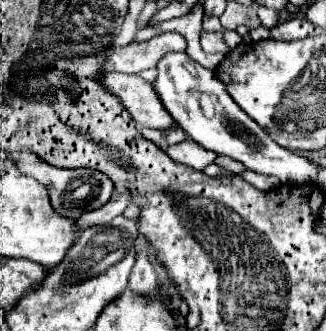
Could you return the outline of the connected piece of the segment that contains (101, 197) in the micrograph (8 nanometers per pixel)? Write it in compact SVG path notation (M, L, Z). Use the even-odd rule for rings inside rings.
M37 160L37 164L21 164L17 162L19 170L27 176L33 176L35 180L39 180L47 190L49 190L49 198L51 198L51 206L55 212L61 212L61 216L75 220L79 218L83 212L91 212L99 206L103 206L113 192L113 182L97 170L91 168L55 168L43 160Z

